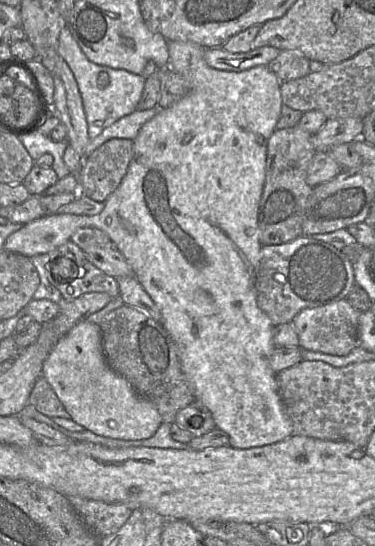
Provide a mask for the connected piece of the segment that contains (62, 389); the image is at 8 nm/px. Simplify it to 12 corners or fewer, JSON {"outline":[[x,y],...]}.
{"outline":[[100,325],[59,339],[42,376],[71,419],[120,440],[162,418],[106,362]]}

